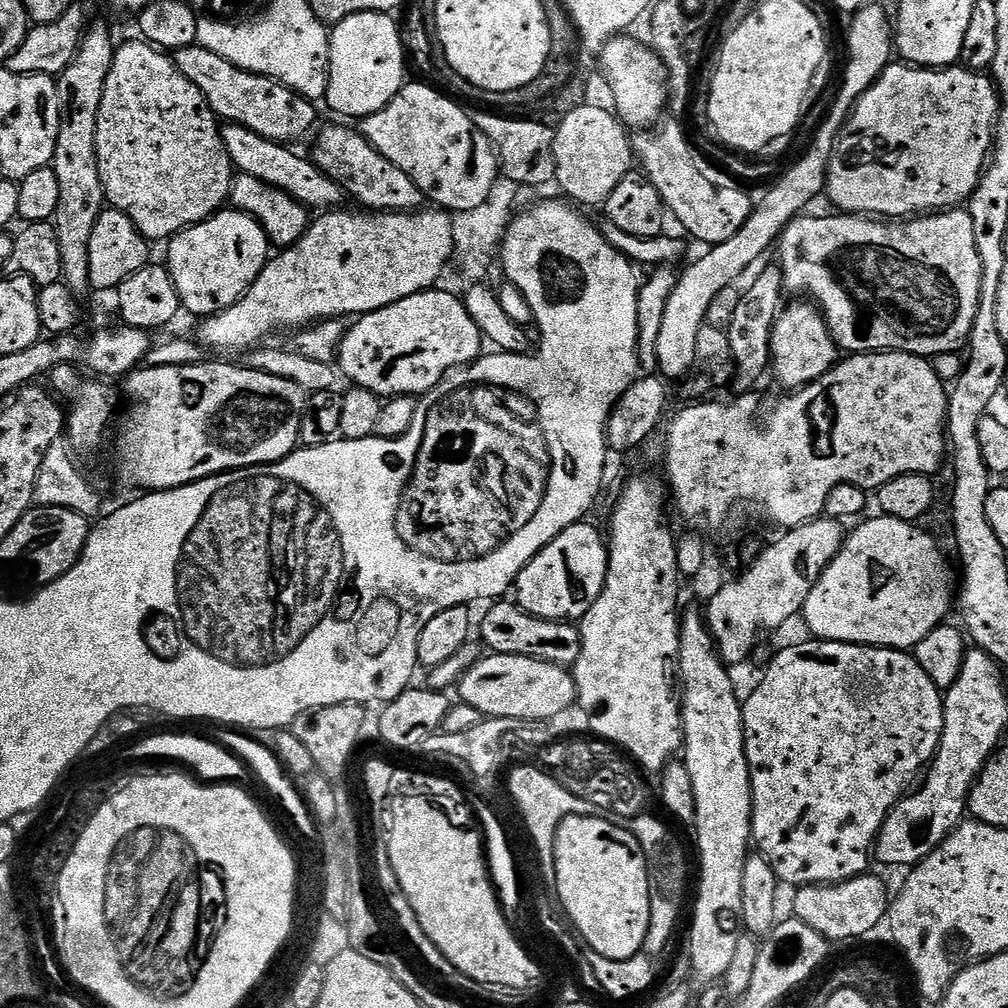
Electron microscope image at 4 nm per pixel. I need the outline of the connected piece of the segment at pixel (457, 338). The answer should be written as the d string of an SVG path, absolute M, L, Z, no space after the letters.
M436 291L419 292L359 317L344 336L339 371L345 372L355 387L370 390L375 396L419 398L449 374L479 361L482 337L463 299Z

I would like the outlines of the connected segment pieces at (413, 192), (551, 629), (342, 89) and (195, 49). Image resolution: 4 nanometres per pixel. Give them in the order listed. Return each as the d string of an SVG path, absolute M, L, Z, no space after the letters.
M332 124L329 128L321 127L315 137L316 145L312 148L310 159L316 167L323 170L335 184L339 184L349 197L357 200L364 210L386 212L413 212L423 209L426 197L413 179L403 173L388 158L378 154L370 142L361 136L355 127L339 128Z
M492 602L487 605L488 613L478 620L478 636L484 639L489 653L497 656L529 656L535 660L545 660L551 664L557 664L563 668L571 669L578 662L582 650L582 638L579 627L575 623L566 620L543 620L523 612L515 603L500 604L504 602Z
M356 12L331 29L328 63L329 104L340 116L363 118L382 110L400 93L406 83L406 45L401 29L396 29L387 12Z
M198 43L179 48L174 53L174 59L177 70L190 78L198 90L202 90L206 102L221 121L246 126L254 130L254 134L285 146L291 145L291 140L304 140L308 135L313 135L317 127L317 105L296 95L282 82L242 70L234 66L234 62L226 62L226 58L206 50Z

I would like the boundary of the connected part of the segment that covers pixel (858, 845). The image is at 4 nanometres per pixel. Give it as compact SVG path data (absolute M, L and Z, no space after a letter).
M808 638L805 644L784 648L768 664L756 689L743 701L744 753L752 779L752 839L759 855L766 857L781 885L840 884L869 871L868 856L873 855L876 836L882 830L894 805L908 795L936 754L944 729L944 697L942 689L930 682L930 674L918 666L915 655L899 648L874 648L867 644L843 644L837 640Z

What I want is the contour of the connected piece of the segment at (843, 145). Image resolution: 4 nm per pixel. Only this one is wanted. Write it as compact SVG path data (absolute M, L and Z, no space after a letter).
M903 62L889 63L884 73L876 79L856 101L851 116L844 123L844 128L836 138L836 145L828 163L829 178L826 196L832 199L833 209L844 214L863 214L869 218L912 218L917 214L935 214L945 210L956 210L967 205L969 198L978 186L992 150L992 138L996 131L996 119L1000 113L1000 94L991 75L983 71L972 71L963 66L950 68L917 68Z

